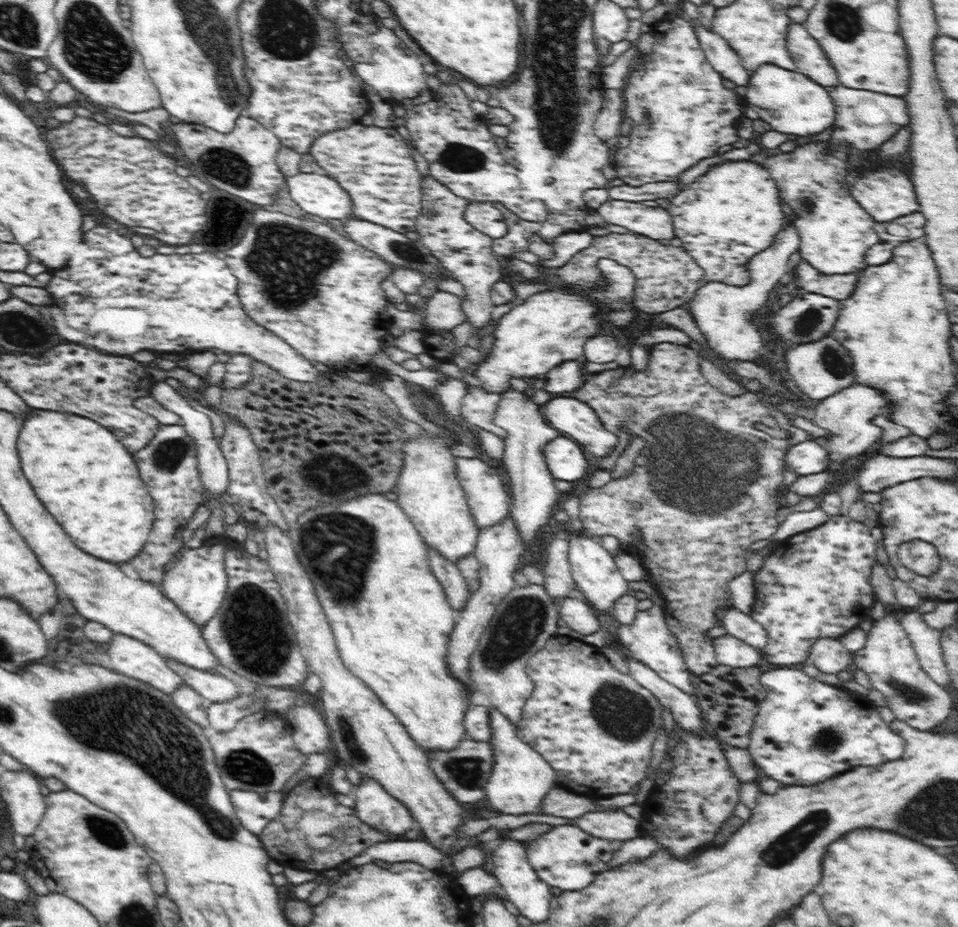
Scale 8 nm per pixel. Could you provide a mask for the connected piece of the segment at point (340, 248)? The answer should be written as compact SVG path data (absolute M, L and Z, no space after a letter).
M259 207L258 210L254 210L254 220L250 223L250 226L246 228L244 236L240 239L238 244L235 244L228 252L226 252L225 261L227 265L232 269L236 280L238 280L238 296L239 301L242 303L244 312L258 325L263 326L266 330L274 333L288 343L292 348L296 349L298 353L306 357L308 360L316 360L316 362L322 362L333 368L335 372L347 372L350 370L356 370L356 372L368 372L370 375L378 376L378 381L382 383L385 376L388 374L385 370L378 367L372 356L376 356L380 350L382 350L382 344L384 336L388 334L390 328L392 328L392 318L386 314L386 304L388 299L386 293L382 290L382 282L385 279L389 279L394 267L390 263L383 261L374 252L370 250L364 250L362 246L354 244L352 240L346 240L342 234L338 234L334 228L330 228L328 224L322 222L316 222L316 220L310 220L310 218L294 218L294 216L288 216L288 214L282 214L282 212L270 212L267 208Z

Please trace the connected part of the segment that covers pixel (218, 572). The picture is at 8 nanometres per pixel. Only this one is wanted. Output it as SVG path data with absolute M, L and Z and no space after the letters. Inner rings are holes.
M207 542L200 548L184 549L182 557L164 574L164 580L156 584L158 589L174 601L182 613L200 628L210 622L210 618L219 611L228 588L224 556L231 552L230 545L209 545Z

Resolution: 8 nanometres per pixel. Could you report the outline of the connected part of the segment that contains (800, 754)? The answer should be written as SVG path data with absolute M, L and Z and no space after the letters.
M763 668L759 678L765 698L759 703L747 746L761 774L782 784L810 786L852 766L878 766L904 754L906 741L878 715L865 696L830 686L808 676L802 668Z

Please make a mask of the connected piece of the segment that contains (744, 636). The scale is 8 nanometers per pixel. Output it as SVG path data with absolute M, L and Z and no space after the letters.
M728 605L721 609L719 620L719 626L723 627L727 634L742 640L757 650L763 651L766 648L766 644L769 642L768 634L758 622L754 621L752 615L740 612Z

